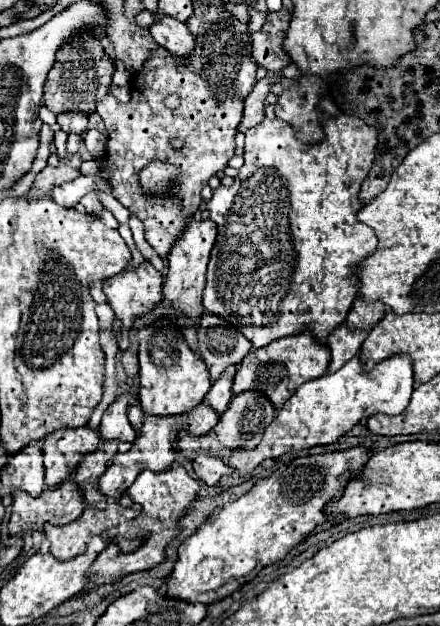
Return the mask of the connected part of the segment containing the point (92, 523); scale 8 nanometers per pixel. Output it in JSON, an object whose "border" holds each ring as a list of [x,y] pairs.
{"border":[[[107,502],[104,510],[92,510],[92,506],[88,506],[82,516],[68,526],[44,526],[44,534],[50,540],[50,554],[60,562],[84,554],[92,536],[104,534],[123,520],[124,508],[120,503]]]}

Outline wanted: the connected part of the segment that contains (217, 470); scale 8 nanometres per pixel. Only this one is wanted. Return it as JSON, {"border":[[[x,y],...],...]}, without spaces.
{"border":[[[204,454],[196,456],[192,464],[194,464],[196,476],[198,476],[204,484],[208,484],[208,486],[218,484],[218,480],[220,480],[222,476],[230,476],[230,474],[234,472],[234,470],[232,470],[228,464],[224,464],[220,458],[208,458],[208,456],[204,456]]]}

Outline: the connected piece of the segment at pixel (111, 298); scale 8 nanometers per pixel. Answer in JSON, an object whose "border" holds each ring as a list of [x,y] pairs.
{"border":[[[146,260],[144,264],[138,266],[138,270],[126,270],[122,274],[116,274],[110,282],[106,282],[104,286],[104,294],[108,298],[110,308],[114,310],[116,320],[120,320],[120,338],[116,338],[116,344],[120,350],[128,350],[130,348],[130,340],[128,340],[128,332],[134,326],[134,320],[148,314],[162,298],[160,298],[160,290],[162,290],[162,274]]]}

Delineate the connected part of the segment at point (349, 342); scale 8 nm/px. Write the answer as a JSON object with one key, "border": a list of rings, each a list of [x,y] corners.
{"border":[[[344,324],[338,326],[338,328],[330,334],[330,338],[328,338],[328,342],[326,342],[328,348],[330,348],[330,354],[332,354],[328,370],[330,370],[330,372],[336,372],[336,370],[340,370],[340,368],[344,366],[344,362],[352,360],[352,358],[358,354],[358,350],[360,350],[360,346],[362,346],[362,342],[364,342],[366,336],[368,336],[368,334],[364,334],[362,330],[352,332],[352,330],[348,330]]]}

